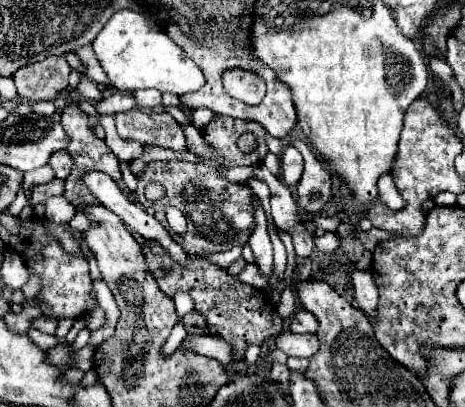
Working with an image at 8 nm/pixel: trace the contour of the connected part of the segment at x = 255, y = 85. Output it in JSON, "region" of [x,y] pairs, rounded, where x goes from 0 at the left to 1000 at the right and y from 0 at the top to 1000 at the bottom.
{"region":[[[497,170],[480,179],[480,214],[497,238],[518,238],[535,258],[561,253],[572,231],[572,209],[561,189],[527,170]]]}

